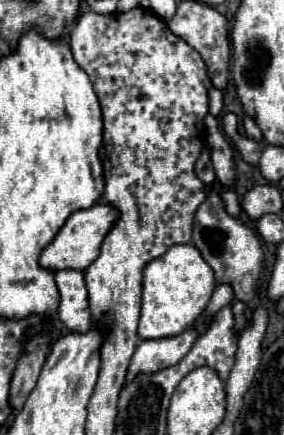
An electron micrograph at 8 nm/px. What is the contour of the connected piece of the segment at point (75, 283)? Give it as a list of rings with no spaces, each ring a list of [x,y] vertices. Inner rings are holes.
[[[58,270],[56,286],[60,292],[58,318],[72,332],[88,332],[92,328],[92,314],[88,306],[88,290],[84,286],[84,274],[78,270]]]

